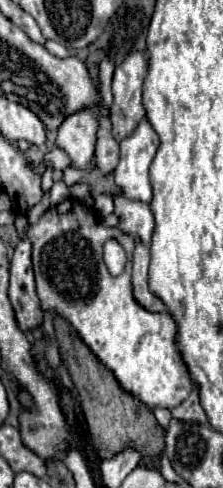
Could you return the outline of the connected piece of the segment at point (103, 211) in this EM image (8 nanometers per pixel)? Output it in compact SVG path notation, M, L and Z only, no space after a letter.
M107 194L95 196L95 210L97 210L101 216L111 214L111 212L113 212L113 198L107 196Z

